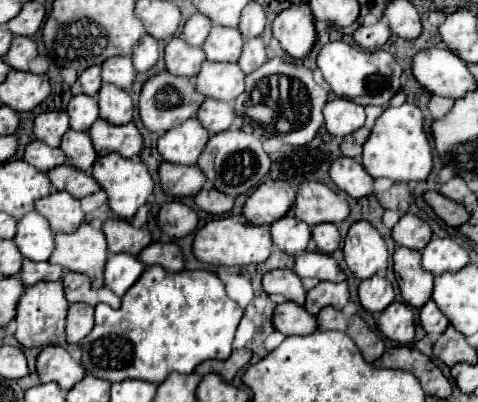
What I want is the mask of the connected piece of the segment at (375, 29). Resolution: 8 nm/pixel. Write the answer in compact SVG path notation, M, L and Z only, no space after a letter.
M381 19L381 21L377 21L375 25L369 25L369 27L361 25L353 33L353 39L363 49L379 49L379 47L383 47L387 43L389 35L391 35L391 31L387 27L387 21Z

